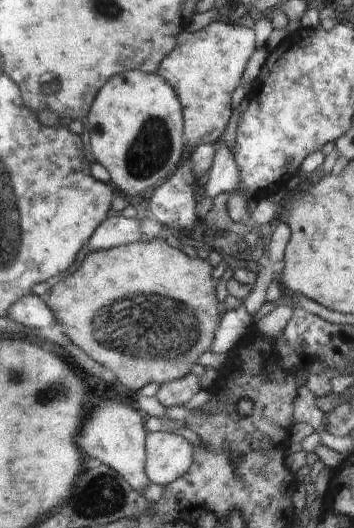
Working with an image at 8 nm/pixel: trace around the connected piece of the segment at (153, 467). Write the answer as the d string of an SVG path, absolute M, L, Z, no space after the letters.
M169 431L146 433L145 474L151 483L171 485L188 472L195 448L182 436Z

